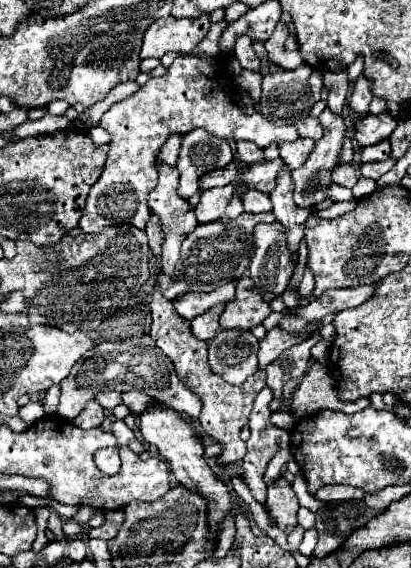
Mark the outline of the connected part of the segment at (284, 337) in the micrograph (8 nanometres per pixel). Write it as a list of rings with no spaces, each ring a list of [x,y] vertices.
[[[279,326],[273,328],[273,330],[269,330],[269,332],[265,334],[265,338],[259,342],[259,352],[257,352],[259,370],[265,370],[273,360],[277,360],[277,356],[279,356],[283,350],[295,346],[297,342],[299,342],[297,336],[283,332]]]

